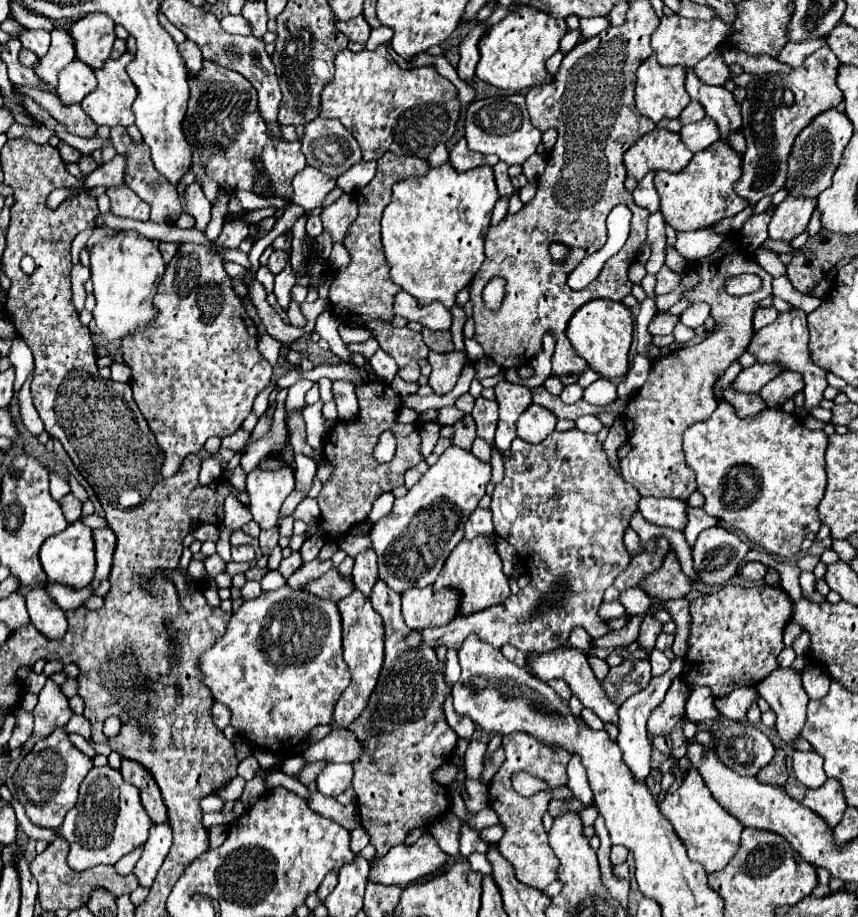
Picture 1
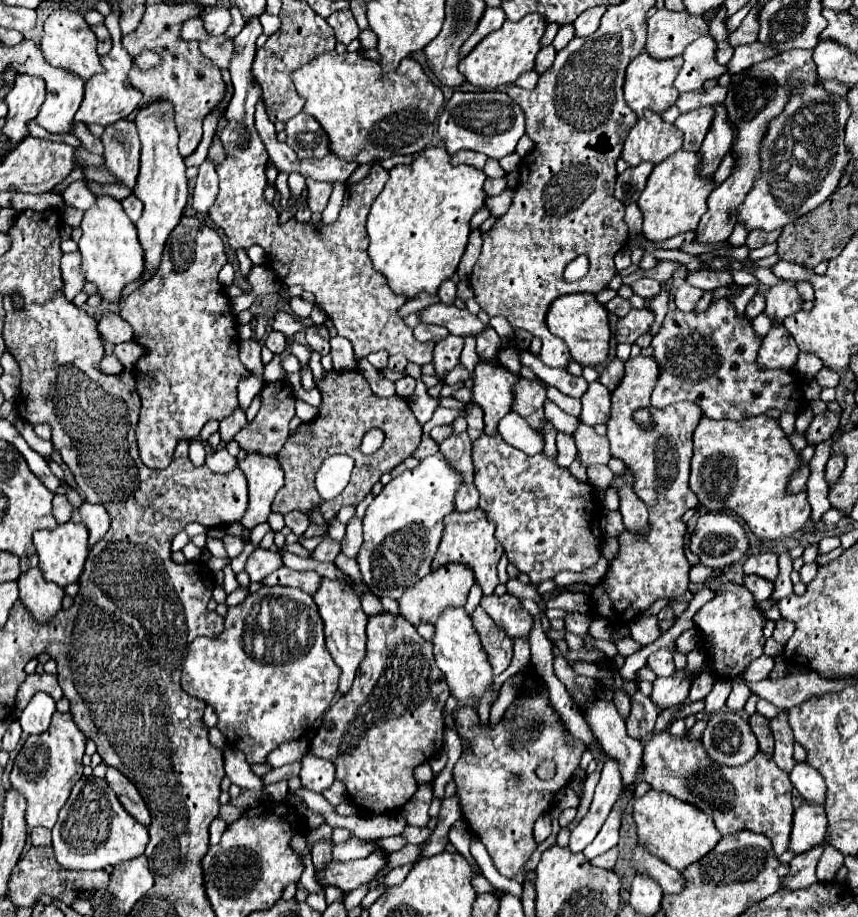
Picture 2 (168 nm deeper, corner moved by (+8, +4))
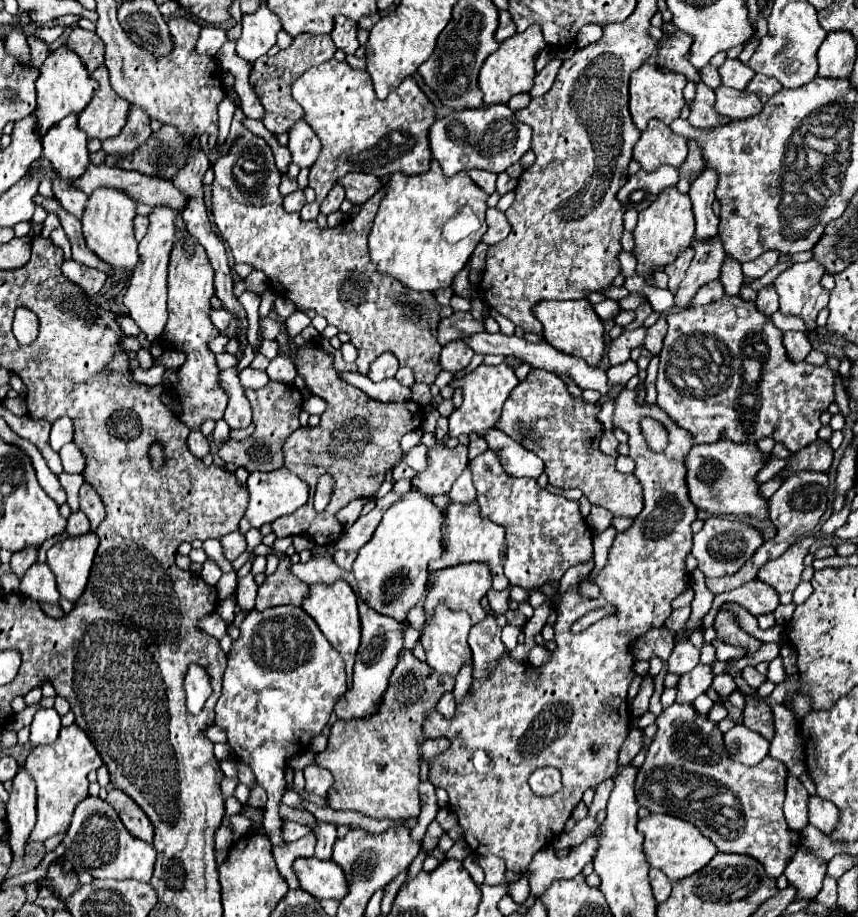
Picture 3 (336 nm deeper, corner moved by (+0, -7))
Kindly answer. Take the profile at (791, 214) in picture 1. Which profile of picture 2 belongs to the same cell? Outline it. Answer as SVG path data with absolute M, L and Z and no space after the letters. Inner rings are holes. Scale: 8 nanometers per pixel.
M754 229L750 235L748 235L748 239L746 239L746 245L750 247L750 249L756 249L756 247L762 247L762 245L766 245L766 243L776 243L776 239L780 237L780 233L782 233L782 229L776 229L776 231L764 231L764 229Z

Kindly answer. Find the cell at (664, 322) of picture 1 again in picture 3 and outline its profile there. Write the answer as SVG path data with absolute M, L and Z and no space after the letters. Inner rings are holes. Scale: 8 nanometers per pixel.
M636 328L632 332L624 332L620 334L616 340L612 340L610 348L608 348L608 360L610 360L610 366L616 366L616 364L622 364L630 358L630 352L638 346L644 344L644 336L646 336L646 328Z

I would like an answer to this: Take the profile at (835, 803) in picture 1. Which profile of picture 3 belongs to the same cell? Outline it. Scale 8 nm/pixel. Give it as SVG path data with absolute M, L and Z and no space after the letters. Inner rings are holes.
M798 848L794 860L790 860L790 864L786 866L784 876L788 878L788 884L798 890L794 900L814 900L826 876L826 862Z

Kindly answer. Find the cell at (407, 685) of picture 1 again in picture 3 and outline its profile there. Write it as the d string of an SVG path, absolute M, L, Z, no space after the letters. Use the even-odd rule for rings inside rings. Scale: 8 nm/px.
M402 650L398 668L390 678L390 686L378 706L378 712L370 720L338 720L330 730L330 742L324 752L316 756L316 762L322 764L326 770L332 772L334 784L326 794L332 810L354 810L374 820L406 820L396 816L414 816L420 814L420 800L418 800L418 784L420 784L420 756L430 760L432 756L444 752L448 748L448 740L426 740L426 744L418 746L416 738L422 736L422 720L424 712L434 708L436 702L442 698L444 692L454 688L454 678L448 674L434 672L426 662L420 662L410 650Z

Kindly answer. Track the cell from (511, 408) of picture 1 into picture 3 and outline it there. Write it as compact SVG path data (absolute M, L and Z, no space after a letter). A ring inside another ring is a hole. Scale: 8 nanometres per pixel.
M480 364L476 370L468 372L464 378L454 380L454 386L462 390L462 406L450 414L450 436L460 436L460 434L472 434L478 432L480 436L492 428L502 412L502 404L506 402L508 394L512 388L518 384L518 378L514 374L514 368L508 364L498 364L498 366L486 366Z

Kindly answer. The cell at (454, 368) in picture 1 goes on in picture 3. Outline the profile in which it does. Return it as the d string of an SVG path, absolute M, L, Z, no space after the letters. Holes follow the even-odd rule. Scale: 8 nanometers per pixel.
M462 340L448 342L440 354L440 366L442 366L442 370L458 372L470 364L472 356L474 356L474 350L470 350L470 346L466 342L462 342Z

